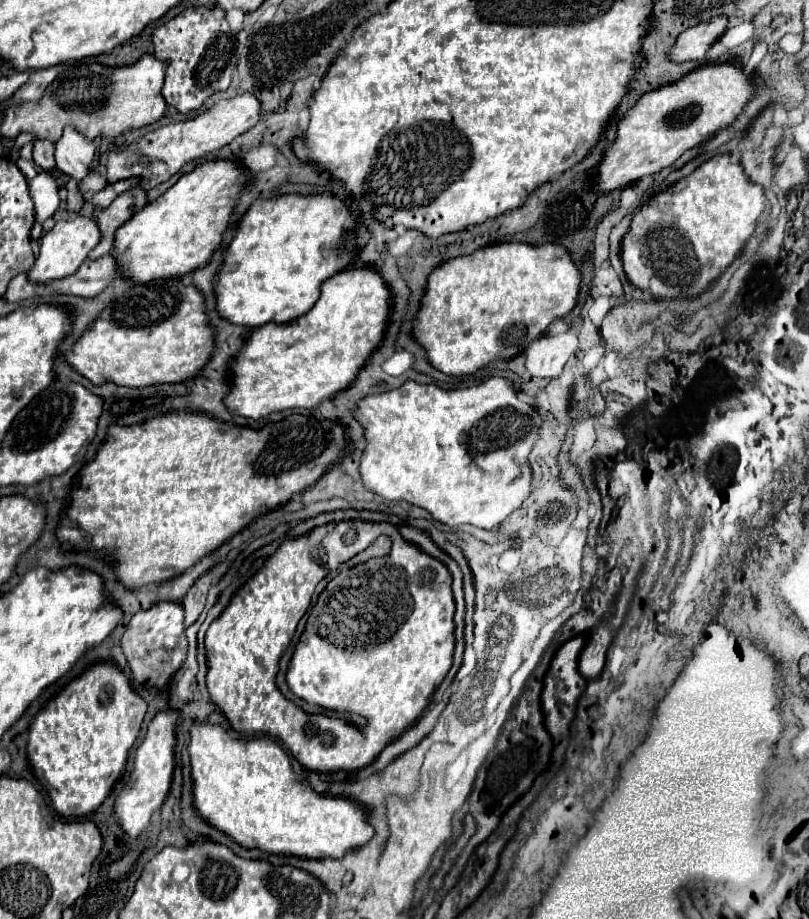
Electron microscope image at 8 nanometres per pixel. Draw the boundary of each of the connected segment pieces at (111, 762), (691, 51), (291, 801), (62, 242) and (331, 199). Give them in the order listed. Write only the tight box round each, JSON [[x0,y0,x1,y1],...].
[[28,663,146,817],[670,15,728,63],[190,723,374,859],[28,215,102,283],[216,193,372,327]]

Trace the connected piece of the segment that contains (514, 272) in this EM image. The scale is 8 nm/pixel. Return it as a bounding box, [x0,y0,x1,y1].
[414,243,582,375]

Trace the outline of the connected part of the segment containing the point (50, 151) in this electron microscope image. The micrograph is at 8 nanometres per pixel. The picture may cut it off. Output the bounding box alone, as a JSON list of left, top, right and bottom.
[34,141,54,171]

